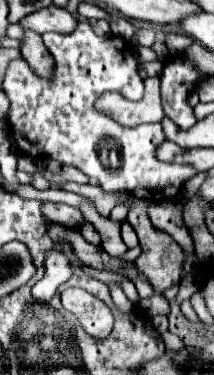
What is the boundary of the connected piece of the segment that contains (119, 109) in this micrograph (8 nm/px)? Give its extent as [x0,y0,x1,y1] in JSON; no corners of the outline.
[95,77,165,125]

